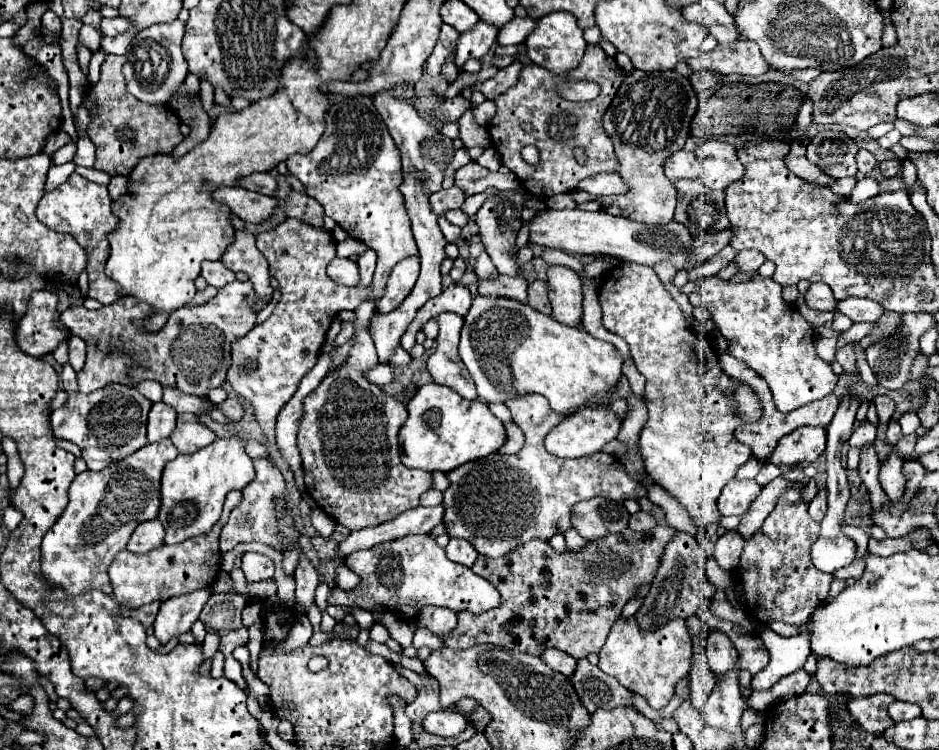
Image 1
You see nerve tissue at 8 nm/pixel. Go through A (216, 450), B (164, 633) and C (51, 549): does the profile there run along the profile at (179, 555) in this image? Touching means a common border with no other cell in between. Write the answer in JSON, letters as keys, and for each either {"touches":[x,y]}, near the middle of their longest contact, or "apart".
{"A":{"touches":[211,527]},"B":{"touches":[185,593]},"C":{"touches":[108,568]}}

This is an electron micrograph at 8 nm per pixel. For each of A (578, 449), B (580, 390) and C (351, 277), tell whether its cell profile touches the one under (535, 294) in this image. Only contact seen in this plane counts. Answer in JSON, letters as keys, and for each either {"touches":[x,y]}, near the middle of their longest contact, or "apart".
{"A":"apart","B":{"touches":[538,310]},"C":"apart"}

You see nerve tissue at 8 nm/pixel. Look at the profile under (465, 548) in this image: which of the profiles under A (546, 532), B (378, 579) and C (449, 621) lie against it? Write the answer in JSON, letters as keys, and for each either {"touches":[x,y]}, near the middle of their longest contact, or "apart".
{"A":{"touches":[468,541]},"B":{"touches":[455,561]},"C":"apart"}

